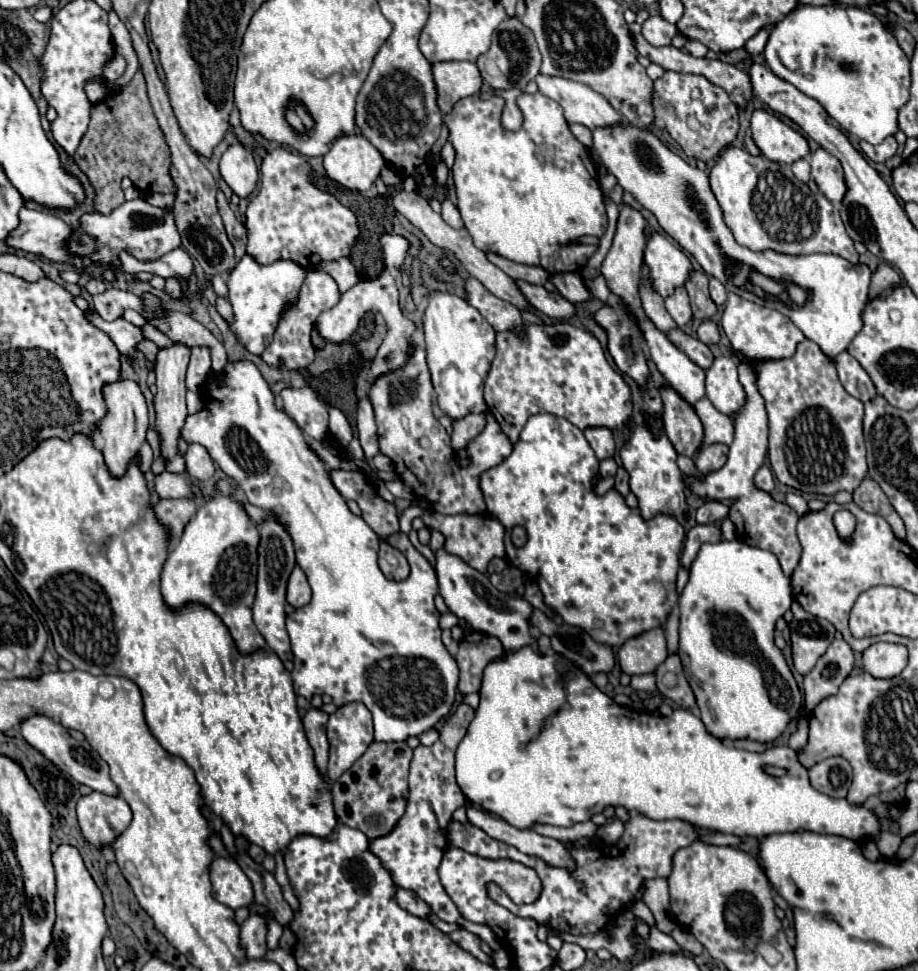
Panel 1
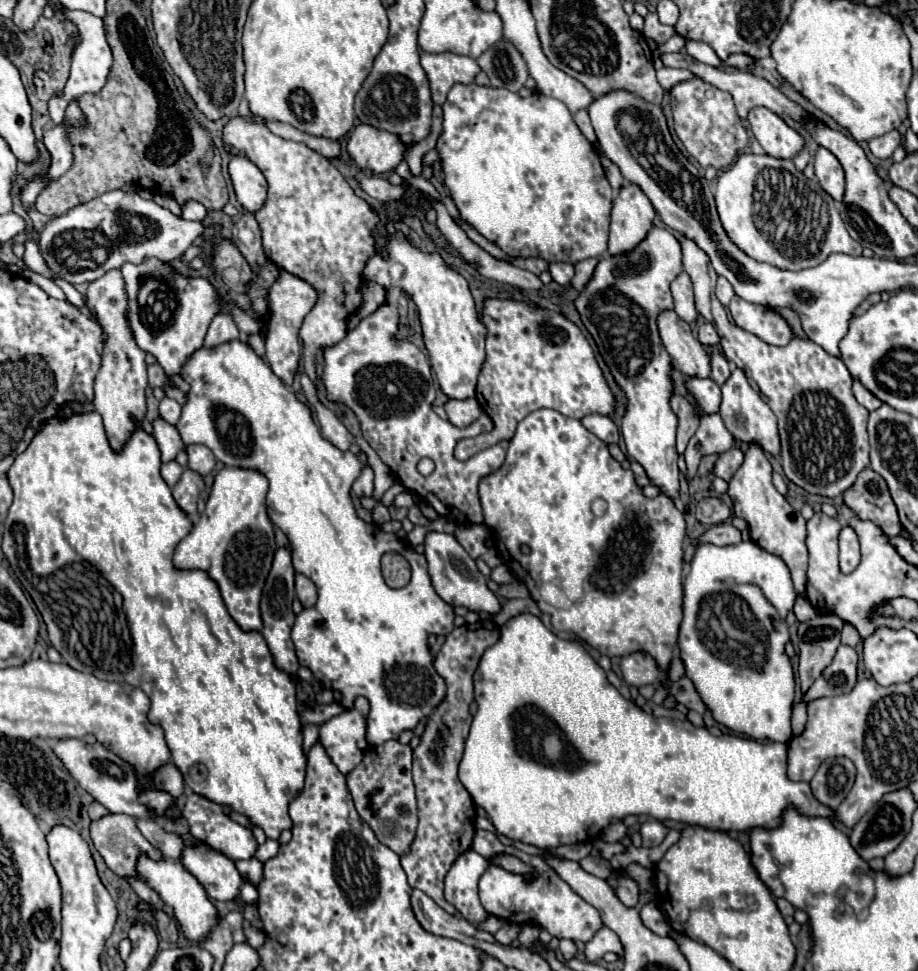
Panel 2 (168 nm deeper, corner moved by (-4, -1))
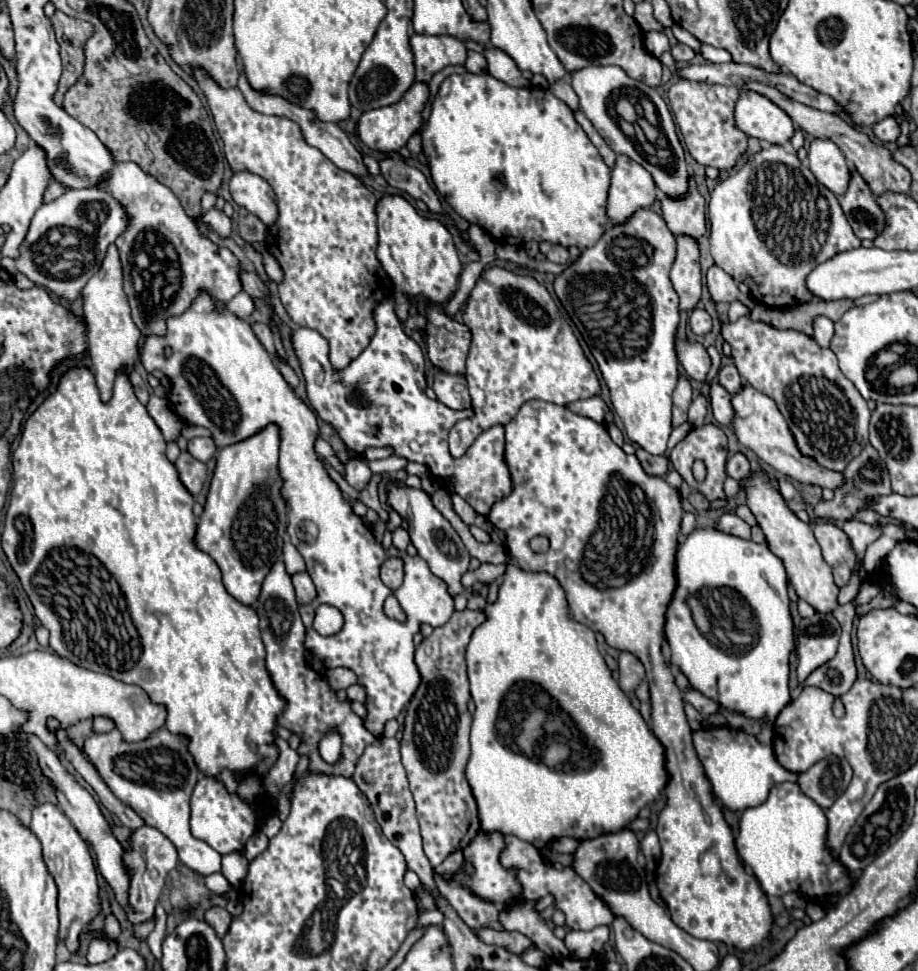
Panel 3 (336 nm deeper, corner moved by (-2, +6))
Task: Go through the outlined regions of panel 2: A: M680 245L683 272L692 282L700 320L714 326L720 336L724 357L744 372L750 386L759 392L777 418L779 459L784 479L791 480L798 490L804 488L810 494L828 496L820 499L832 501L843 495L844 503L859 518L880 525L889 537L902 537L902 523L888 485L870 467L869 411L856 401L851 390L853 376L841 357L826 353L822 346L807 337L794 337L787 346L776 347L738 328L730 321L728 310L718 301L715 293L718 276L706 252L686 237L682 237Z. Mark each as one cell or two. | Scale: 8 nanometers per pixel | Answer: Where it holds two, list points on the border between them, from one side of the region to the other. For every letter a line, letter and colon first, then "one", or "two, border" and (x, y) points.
A: two, border (869, 467), (866, 467), (842, 494)

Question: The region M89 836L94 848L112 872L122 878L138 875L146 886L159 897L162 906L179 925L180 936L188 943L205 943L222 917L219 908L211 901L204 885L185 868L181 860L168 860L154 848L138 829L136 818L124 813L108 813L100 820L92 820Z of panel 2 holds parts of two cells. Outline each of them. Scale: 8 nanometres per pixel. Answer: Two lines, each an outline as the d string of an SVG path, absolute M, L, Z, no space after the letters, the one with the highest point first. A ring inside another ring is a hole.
M108 813L100 820L92 820L89 827L89 836L94 843L94 848L102 856L104 863L112 872L122 878L137 875L136 861L141 852L146 852L153 859L162 858L162 853L154 848L138 829L136 818L124 813Z
M141 852L136 861L137 875L143 879L146 886L159 897L162 906L170 912L171 917L179 925L180 936L188 943L205 943L218 926L222 917L219 908L211 901L204 885L194 874L185 868L181 860L168 860L168 858L153 859L146 852Z

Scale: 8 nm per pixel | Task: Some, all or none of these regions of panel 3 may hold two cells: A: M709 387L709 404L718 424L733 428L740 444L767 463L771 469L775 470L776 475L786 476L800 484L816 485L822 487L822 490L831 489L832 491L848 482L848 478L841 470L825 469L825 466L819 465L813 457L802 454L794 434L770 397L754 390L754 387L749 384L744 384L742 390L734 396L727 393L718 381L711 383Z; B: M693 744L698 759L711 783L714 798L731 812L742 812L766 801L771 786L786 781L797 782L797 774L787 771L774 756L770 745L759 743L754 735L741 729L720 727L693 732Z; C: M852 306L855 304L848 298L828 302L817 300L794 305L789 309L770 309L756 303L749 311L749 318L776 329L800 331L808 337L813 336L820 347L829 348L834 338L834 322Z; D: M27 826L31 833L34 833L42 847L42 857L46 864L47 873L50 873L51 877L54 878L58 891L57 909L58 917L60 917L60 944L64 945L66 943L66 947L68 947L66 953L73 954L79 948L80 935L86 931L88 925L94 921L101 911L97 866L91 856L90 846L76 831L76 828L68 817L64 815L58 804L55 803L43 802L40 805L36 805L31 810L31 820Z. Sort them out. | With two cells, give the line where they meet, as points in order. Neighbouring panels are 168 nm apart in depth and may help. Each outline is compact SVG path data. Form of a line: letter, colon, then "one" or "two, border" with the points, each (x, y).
A: two, border (732, 396), (730, 400), (734, 411), (732, 427)
B: one
C: two, border (833, 322), (825, 315), (818, 316), (812, 322), (813, 335)
D: one

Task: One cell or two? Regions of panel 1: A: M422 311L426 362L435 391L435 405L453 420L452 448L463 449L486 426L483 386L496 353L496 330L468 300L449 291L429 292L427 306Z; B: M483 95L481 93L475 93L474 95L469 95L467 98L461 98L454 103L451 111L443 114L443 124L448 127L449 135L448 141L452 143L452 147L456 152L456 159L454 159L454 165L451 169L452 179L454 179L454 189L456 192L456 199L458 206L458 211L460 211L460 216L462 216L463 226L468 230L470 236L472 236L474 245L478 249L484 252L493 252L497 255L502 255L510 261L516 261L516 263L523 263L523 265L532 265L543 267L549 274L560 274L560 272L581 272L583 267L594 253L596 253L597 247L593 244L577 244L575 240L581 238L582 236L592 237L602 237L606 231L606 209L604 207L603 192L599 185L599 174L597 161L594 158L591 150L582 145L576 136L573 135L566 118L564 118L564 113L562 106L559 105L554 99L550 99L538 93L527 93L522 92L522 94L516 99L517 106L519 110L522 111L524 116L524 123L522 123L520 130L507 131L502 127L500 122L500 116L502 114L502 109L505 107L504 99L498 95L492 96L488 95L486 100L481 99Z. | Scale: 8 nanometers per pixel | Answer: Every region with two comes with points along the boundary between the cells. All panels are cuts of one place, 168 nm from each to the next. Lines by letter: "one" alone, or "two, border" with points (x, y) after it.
A: two, border (483, 413), (481, 411), (473, 411), (453, 420)
B: one

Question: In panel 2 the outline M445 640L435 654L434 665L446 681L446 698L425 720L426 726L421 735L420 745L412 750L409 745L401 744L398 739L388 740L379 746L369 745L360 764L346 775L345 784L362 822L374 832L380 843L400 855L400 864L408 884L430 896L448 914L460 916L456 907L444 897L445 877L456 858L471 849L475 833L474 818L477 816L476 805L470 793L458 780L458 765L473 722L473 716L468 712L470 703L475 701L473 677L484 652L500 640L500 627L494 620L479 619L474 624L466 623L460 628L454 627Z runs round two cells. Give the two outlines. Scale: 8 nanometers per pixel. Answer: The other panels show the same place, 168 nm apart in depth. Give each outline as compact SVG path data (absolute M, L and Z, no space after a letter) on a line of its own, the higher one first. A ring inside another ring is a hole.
M479 619L474 624L464 624L460 628L455 628L447 634L441 648L438 648L434 665L440 676L444 677L447 686L446 698L443 704L425 720L426 726L424 733L421 735L420 745L413 750L413 783L415 787L415 796L417 799L418 825L415 836L409 844L408 852L400 855L400 864L408 879L408 884L413 889L424 892L430 896L440 908L443 908L448 914L460 916L456 907L446 901L444 897L445 877L450 867L456 861L456 858L471 849L472 840L475 833L474 818L476 818L476 805L472 801L467 788L458 780L458 765L460 764L466 737L473 722L473 716L468 712L472 701L475 701L473 677L478 669L480 659L484 652L490 646L494 646L500 640L500 627L494 620Z
M388 740L379 746L369 745L364 756L354 769L346 775L345 784L349 795L352 798L358 816L374 832L376 839L380 843L402 855L408 852L409 844L415 836L418 825L417 799L415 796L415 787L413 783L413 750L407 744L401 744L397 740Z

